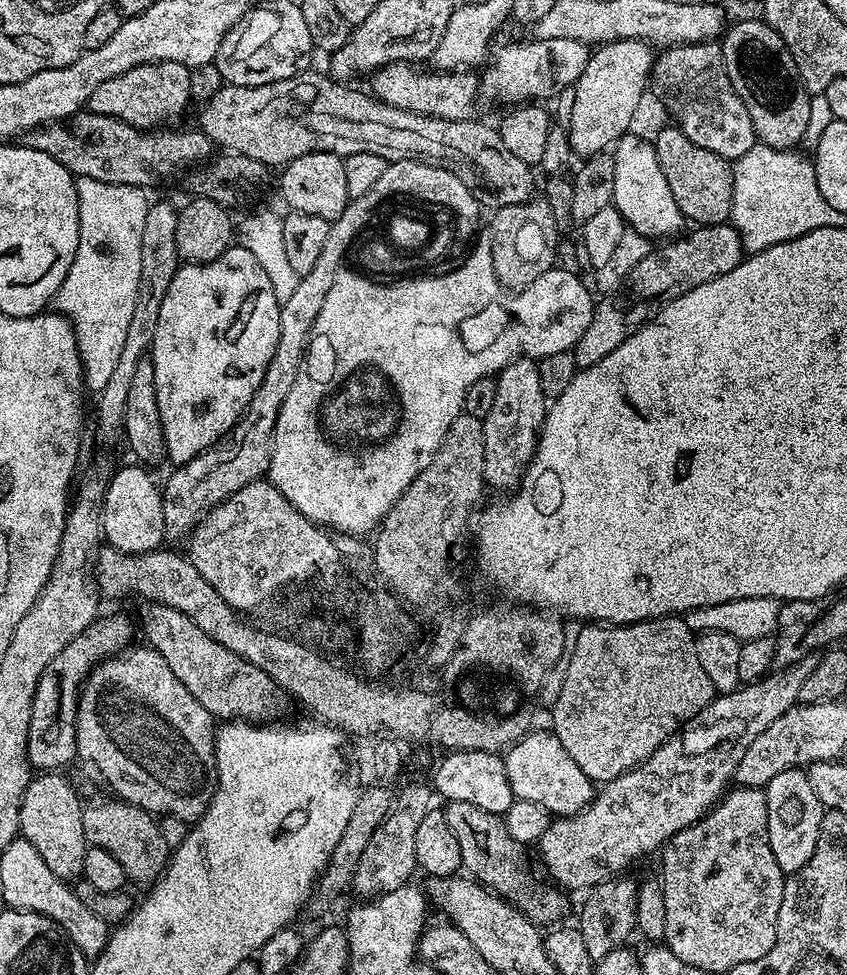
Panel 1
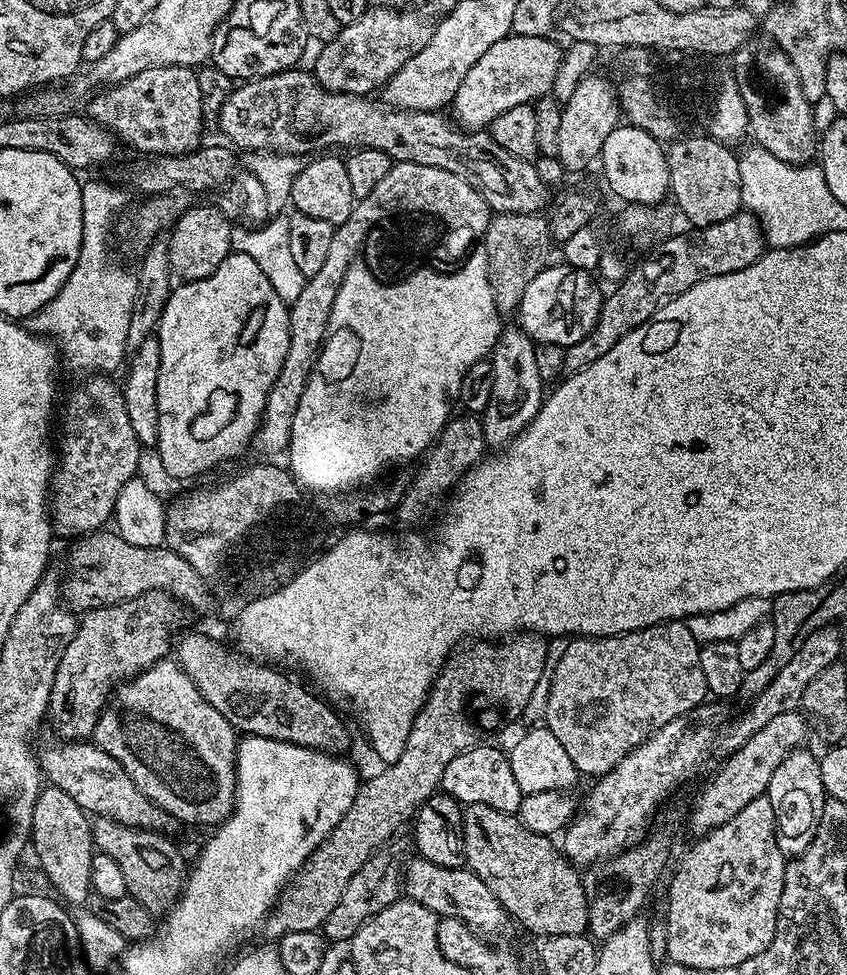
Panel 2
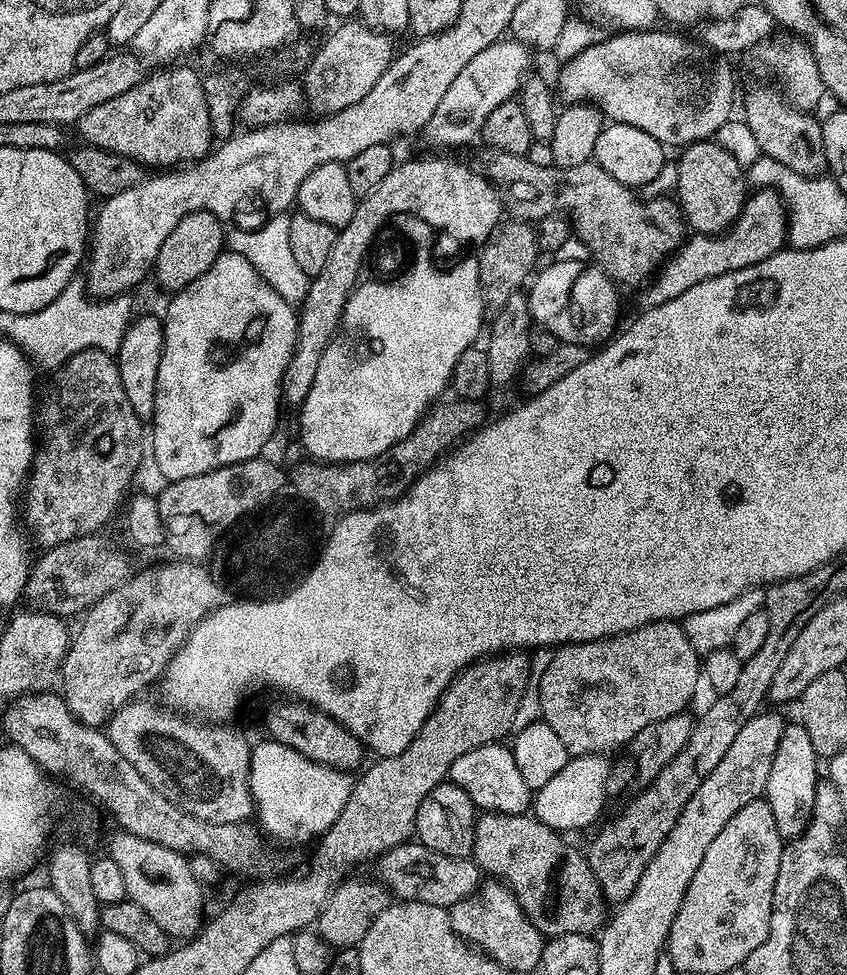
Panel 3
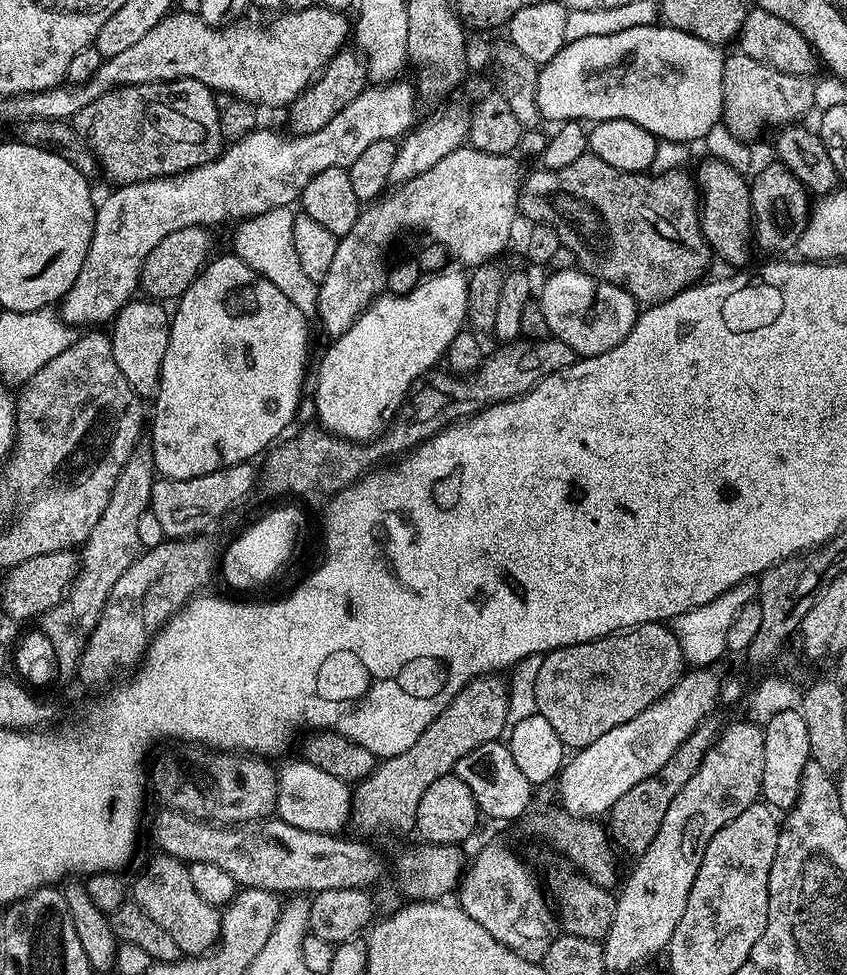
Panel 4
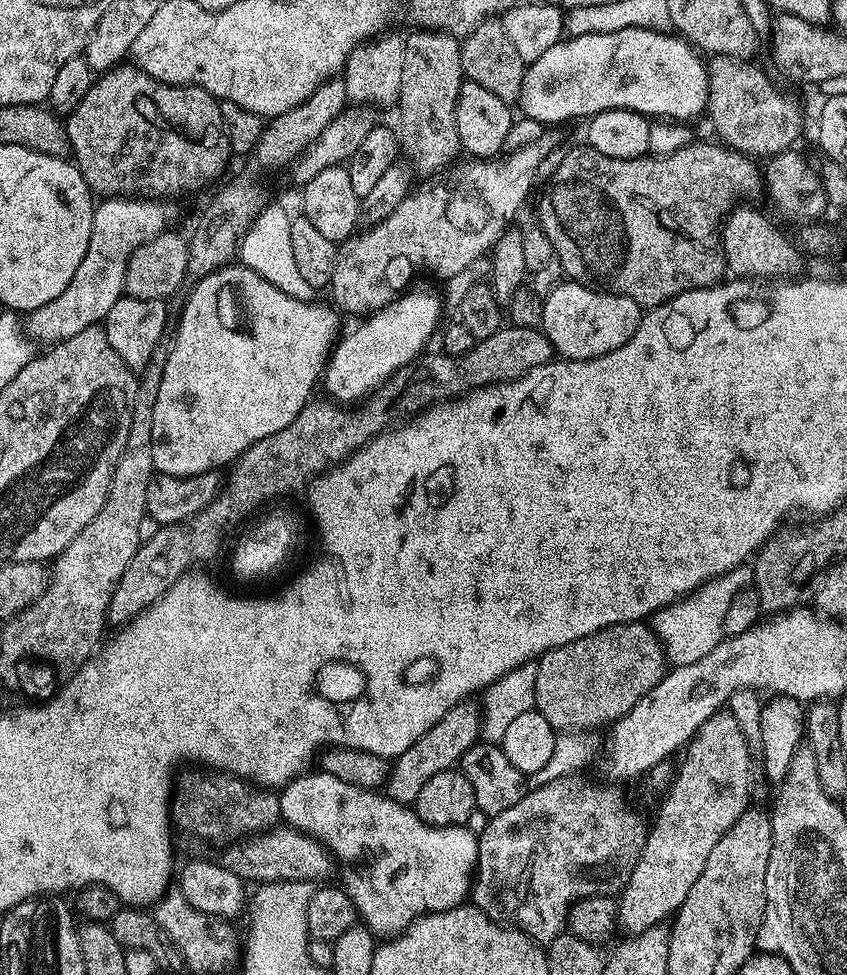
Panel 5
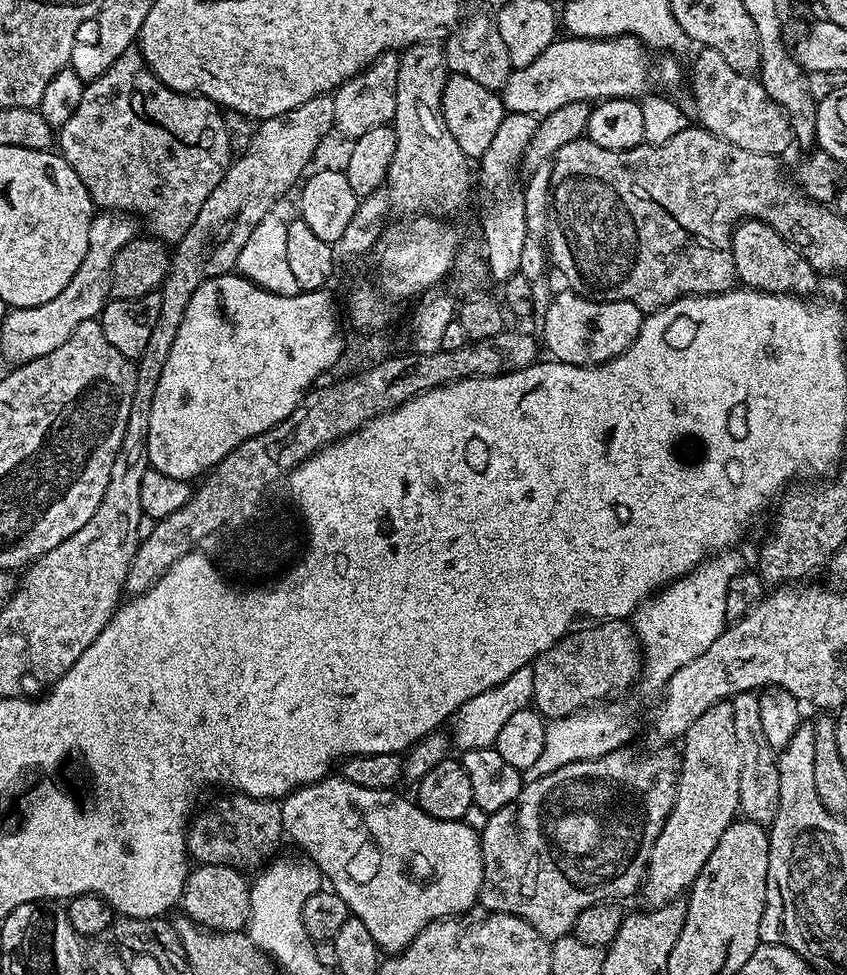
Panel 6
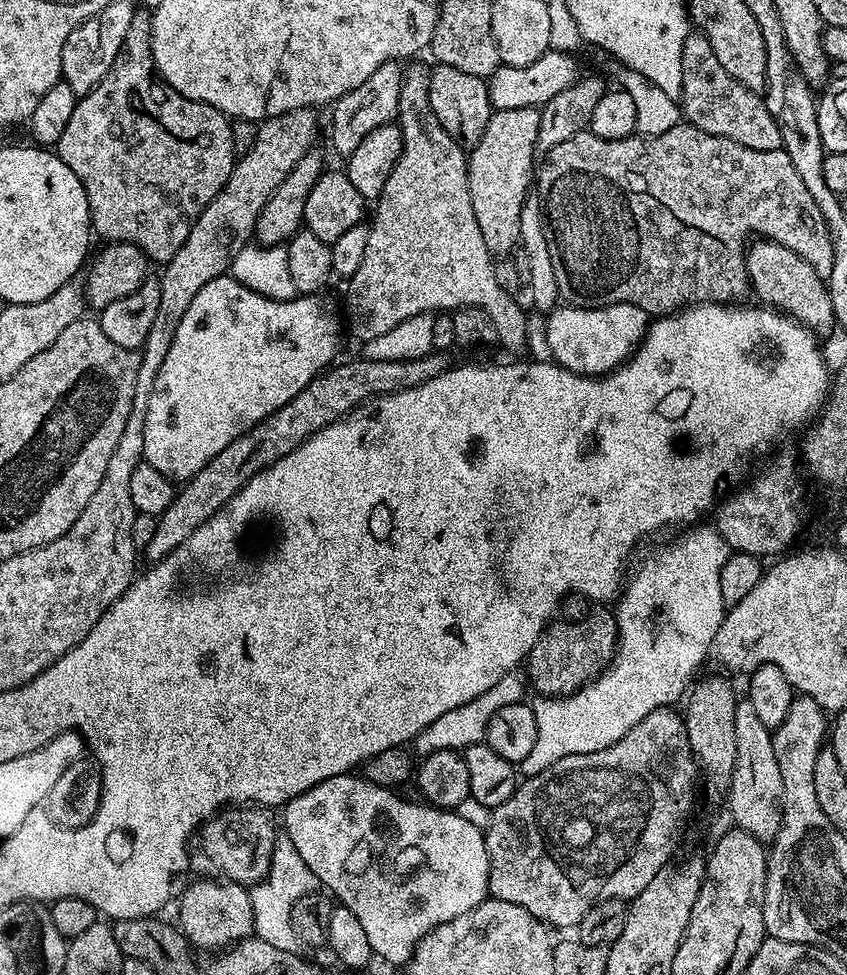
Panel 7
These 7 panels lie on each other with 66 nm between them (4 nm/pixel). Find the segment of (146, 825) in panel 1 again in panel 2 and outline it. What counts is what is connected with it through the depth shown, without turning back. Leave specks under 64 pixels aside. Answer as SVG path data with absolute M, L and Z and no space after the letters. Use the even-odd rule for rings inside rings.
M100 818L92 825L92 843L95 851L110 854L110 858L118 862L126 878L128 895L142 902L142 906L146 906L153 917L163 917L176 907L186 879L186 863L172 838L163 832L151 832L145 828Z

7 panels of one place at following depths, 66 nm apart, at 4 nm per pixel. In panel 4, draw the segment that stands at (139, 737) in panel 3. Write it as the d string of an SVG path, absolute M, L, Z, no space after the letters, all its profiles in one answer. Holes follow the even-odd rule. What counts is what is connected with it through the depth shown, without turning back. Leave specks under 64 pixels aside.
M176 742L172 748L161 747L155 753L150 764L150 784L156 787L158 795L164 799L165 805L171 806L181 812L187 812L203 820L206 824L217 826L235 826L248 824L252 820L263 820L271 817L276 811L276 786L278 783L274 772L267 768L267 763L261 762L251 754L237 754L209 750L198 744Z

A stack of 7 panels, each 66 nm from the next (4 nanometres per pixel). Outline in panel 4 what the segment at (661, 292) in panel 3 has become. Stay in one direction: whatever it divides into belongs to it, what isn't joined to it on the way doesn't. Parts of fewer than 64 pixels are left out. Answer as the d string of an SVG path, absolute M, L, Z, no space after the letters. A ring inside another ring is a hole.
M771 162L756 177L751 177L753 243L772 254L786 254L795 247L810 211L810 193L804 183L779 162Z

